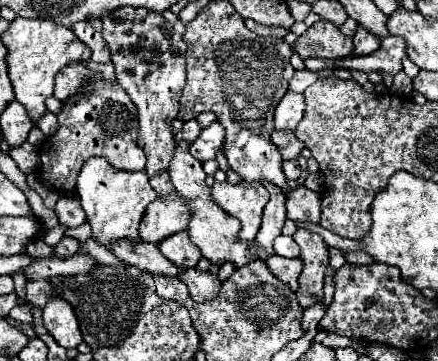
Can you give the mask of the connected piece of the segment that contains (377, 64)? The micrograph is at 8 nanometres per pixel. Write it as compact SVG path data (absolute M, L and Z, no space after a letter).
M388 36L380 42L380 48L374 54L362 56L362 58L346 58L338 62L338 68L348 68L348 70L362 70L362 72L388 72L388 74L398 74L402 70L402 60L406 58L406 42L402 38Z

